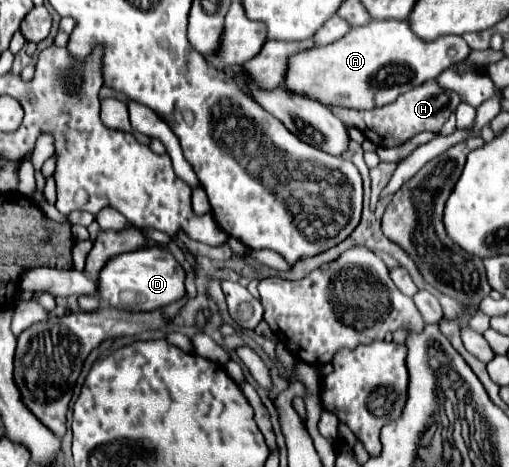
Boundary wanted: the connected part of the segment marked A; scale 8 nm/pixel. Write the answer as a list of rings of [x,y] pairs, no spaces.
[[[409,19],[371,21],[369,25],[353,27],[343,39],[339,39],[335,43],[329,43],[323,47],[313,47],[313,49],[293,55],[289,59],[287,81],[283,83],[283,87],[287,87],[289,91],[295,91],[295,93],[307,93],[307,95],[315,97],[317,101],[329,103],[335,107],[375,109],[375,107],[383,107],[383,105],[395,101],[401,93],[439,77],[445,69],[461,63],[469,53],[471,53],[471,49],[463,37],[445,35],[445,37],[437,37],[437,41],[421,41],[413,33]]]

